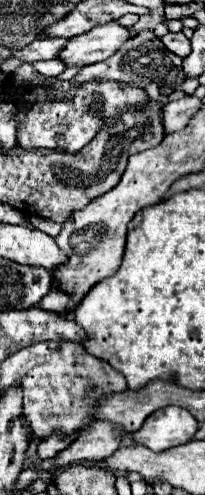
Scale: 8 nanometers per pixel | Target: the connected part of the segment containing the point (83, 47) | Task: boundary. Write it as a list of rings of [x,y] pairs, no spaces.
[[[118,22],[98,24],[86,34],[74,36],[66,48],[60,52],[60,60],[66,66],[88,66],[94,62],[102,62],[110,58],[120,44],[132,38],[134,32],[120,26]]]

